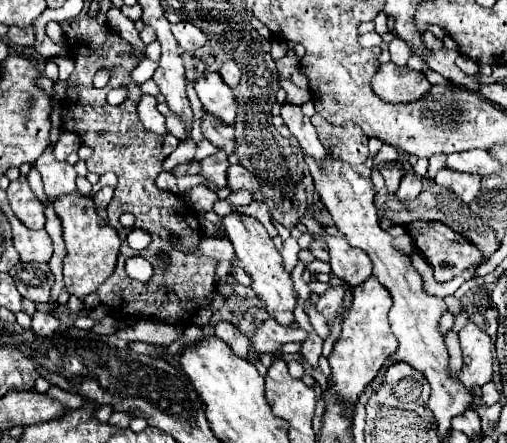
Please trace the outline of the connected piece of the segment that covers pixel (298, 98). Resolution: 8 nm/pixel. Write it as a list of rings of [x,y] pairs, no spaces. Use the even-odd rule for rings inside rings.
[[[281,81],[279,85],[287,91],[287,99],[289,99],[291,103],[303,105],[303,103],[311,101],[311,91],[309,91],[309,89],[299,89],[299,87],[295,87],[295,85],[289,83],[289,81]]]

